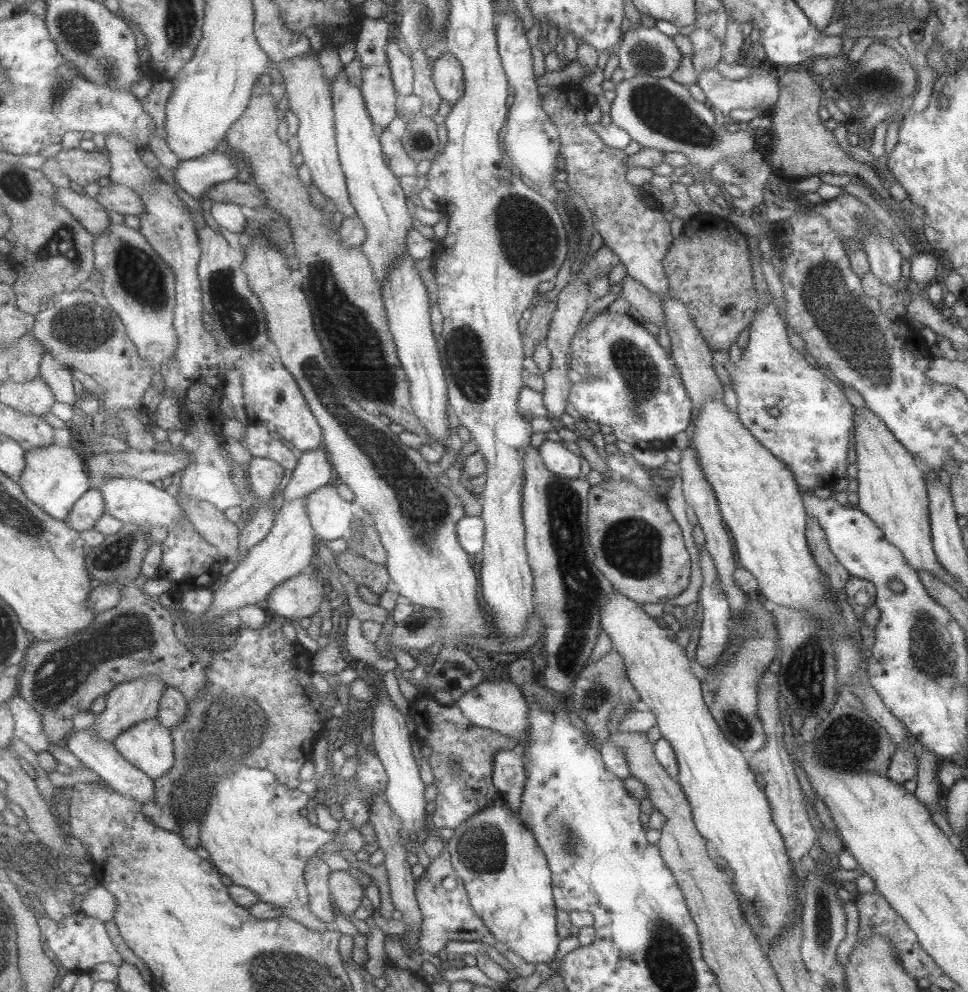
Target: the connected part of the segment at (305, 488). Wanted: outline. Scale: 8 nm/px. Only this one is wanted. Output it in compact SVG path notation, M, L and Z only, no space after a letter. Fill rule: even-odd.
M315 449L300 453L299 464L283 490L284 503L305 498L311 492L336 482L336 475L329 452Z

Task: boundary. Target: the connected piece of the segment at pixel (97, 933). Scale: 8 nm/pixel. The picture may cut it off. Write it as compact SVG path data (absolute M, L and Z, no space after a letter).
M83 910L71 914L65 920L55 920L49 914L39 917L38 922L45 938L45 944L55 955L55 960L61 965L71 970L71 972L89 972L101 962L110 962L115 966L124 963L124 956L120 953L117 944L108 932L105 921L99 920L97 916L91 916Z

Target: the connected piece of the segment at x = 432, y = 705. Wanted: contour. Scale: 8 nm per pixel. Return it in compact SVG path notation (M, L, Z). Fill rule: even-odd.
M422 691L409 705L409 712L415 722L414 737L417 738L423 747L427 750L429 764L434 775L433 784L438 793L436 797L436 812L432 814L432 822L437 828L455 829L460 824L469 820L471 816L477 815L477 812L485 811L485 808L491 807L501 792L494 783L493 760L496 759L497 752L501 750L513 750L517 748L517 739L503 735L503 733L487 727L473 724L459 705L443 705L437 702L437 699L428 691Z

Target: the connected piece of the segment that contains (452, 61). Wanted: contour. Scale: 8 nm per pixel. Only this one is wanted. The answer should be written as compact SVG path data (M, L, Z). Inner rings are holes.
M447 52L434 61L433 68L432 80L443 101L454 106L466 92L463 64L451 52Z

